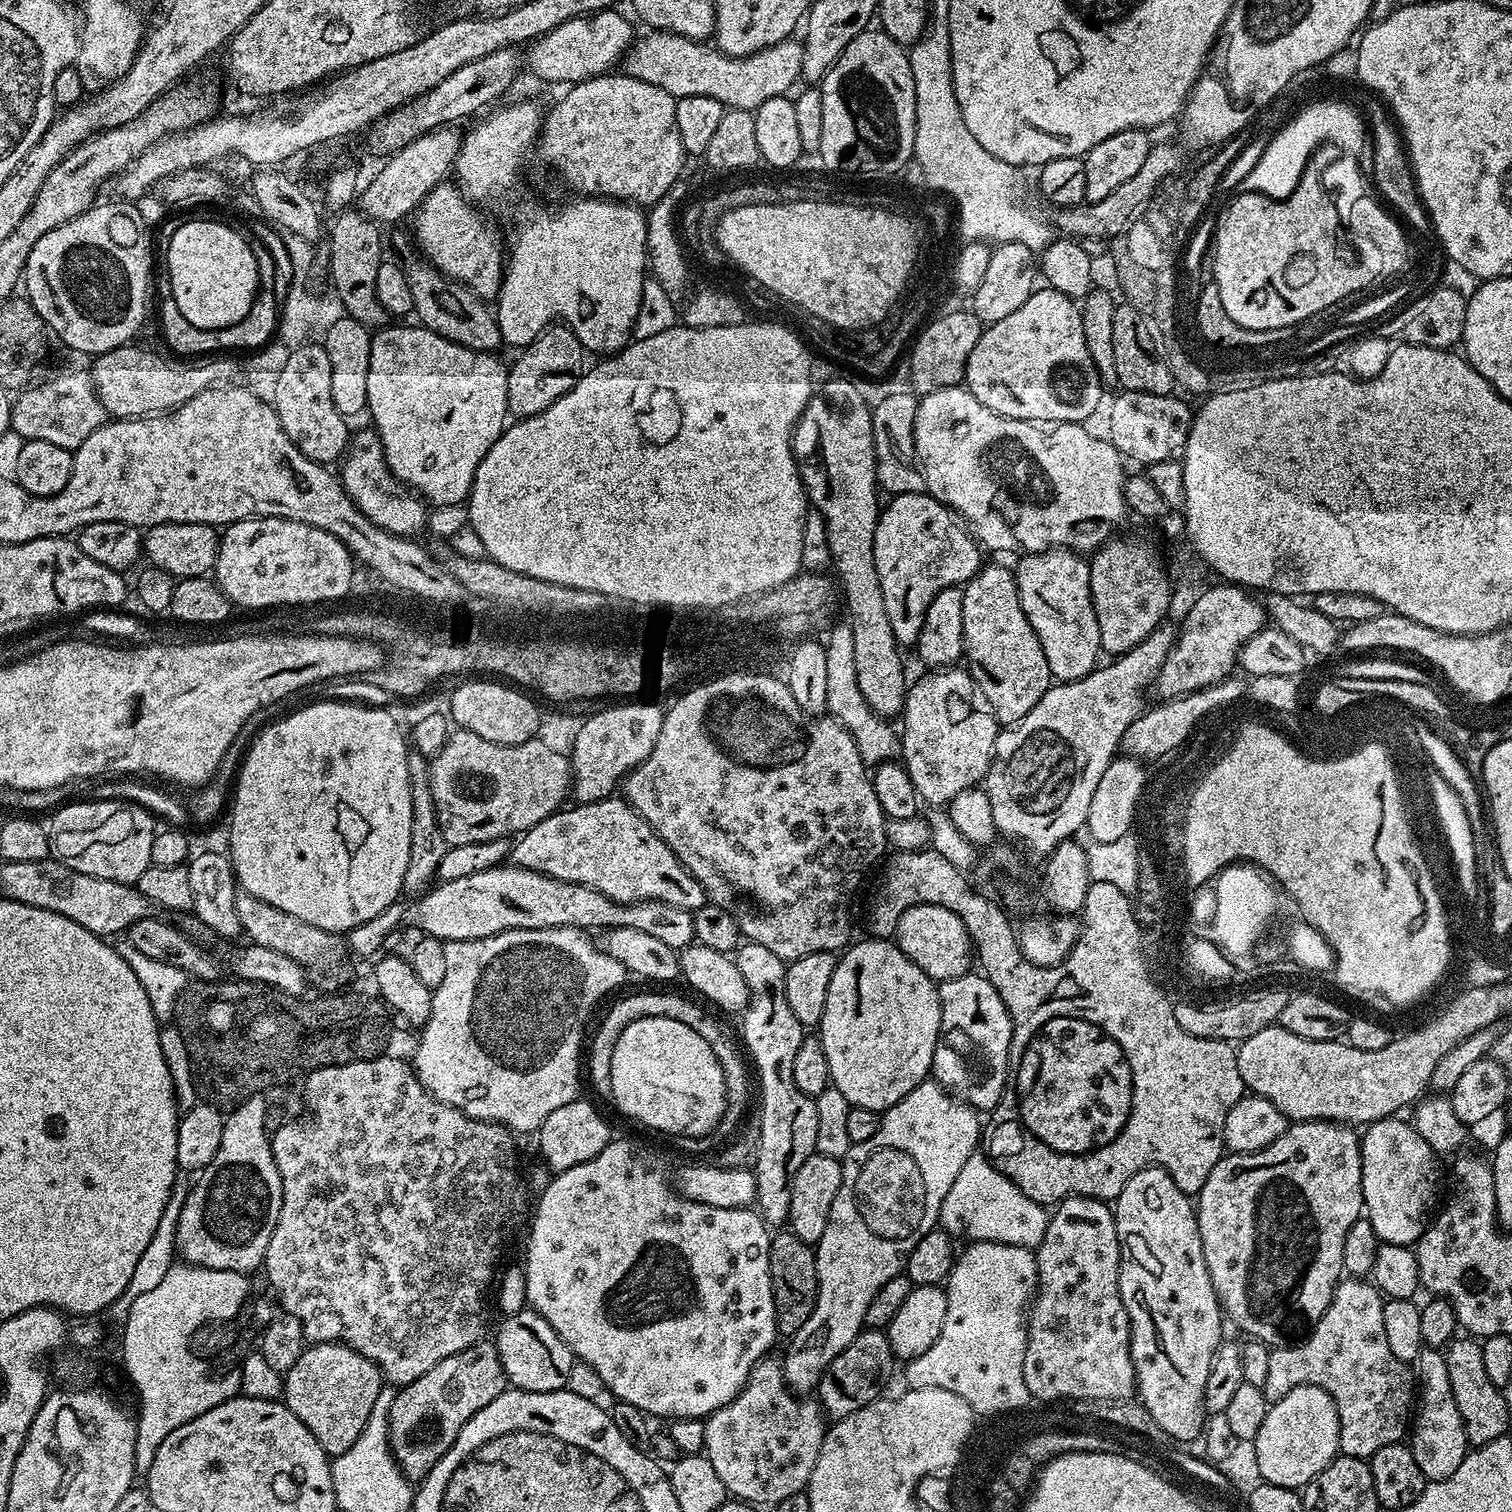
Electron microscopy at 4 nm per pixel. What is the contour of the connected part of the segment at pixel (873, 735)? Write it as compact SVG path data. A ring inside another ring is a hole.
M837 623L826 636L826 678L828 679L827 711L841 724L858 746L858 754L864 759L865 765L877 766L884 761L891 761L901 751L902 740L892 733L887 719L876 715L872 707L862 698L862 690L858 690L858 678L854 666L854 638L852 629L847 623ZM896 752L896 755L894 755Z

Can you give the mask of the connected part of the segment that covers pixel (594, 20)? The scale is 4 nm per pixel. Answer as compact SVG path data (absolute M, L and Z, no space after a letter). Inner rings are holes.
M605 10L587 16L575 16L562 22L554 30L531 41L532 48L526 52L526 68L548 84L571 86L583 80L611 73L612 68L621 63L625 52L632 47L633 21L620 13L620 10Z

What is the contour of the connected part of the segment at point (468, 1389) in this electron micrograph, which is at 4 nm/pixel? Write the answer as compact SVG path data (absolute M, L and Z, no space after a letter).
M481 1342L462 1350L458 1354L450 1354L450 1358L442 1358L438 1366L426 1370L422 1378L403 1385L396 1392L396 1398L390 1406L388 1415L388 1444L392 1448L392 1457L396 1459L400 1472L409 1482L419 1482L450 1450L450 1446L458 1438L462 1426L482 1410L482 1406L490 1406L494 1398L498 1398L509 1387L506 1374L502 1370L502 1362L498 1358L495 1343Z

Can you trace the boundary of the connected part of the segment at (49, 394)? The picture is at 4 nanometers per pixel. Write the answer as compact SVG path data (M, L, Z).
M87 371L64 372L49 384L38 384L23 389L12 401L11 431L17 432L21 441L50 442L54 446L75 450L106 422L104 407Z

